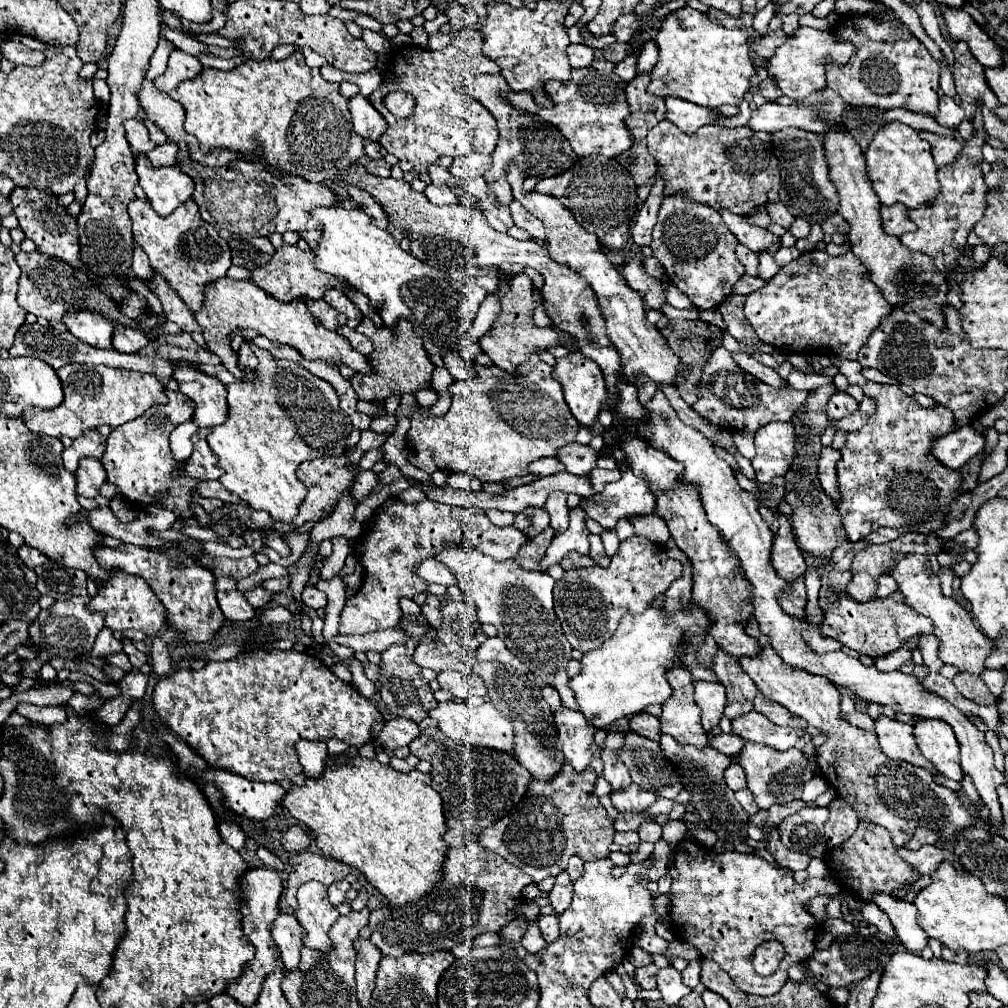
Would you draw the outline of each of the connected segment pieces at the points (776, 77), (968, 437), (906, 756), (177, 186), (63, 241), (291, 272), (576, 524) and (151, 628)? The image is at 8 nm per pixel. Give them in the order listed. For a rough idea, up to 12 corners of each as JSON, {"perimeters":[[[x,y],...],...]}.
{"perimeters":[[[800,28],[764,68],[792,100],[826,88],[852,44]],[[960,428],[936,440],[930,454],[956,470],[984,450],[984,438]],[[882,714],[874,730],[884,754],[932,768],[920,756],[912,724]],[[136,154],[136,174],[160,216],[194,192],[178,166],[154,168]],[[14,188],[10,202],[38,252],[88,274],[76,218],[58,196]],[[282,244],[252,282],[278,300],[320,300],[338,288],[314,252]],[[570,510],[570,526],[556,534],[542,570],[570,550],[588,554],[586,510]],[[112,570],[88,608],[106,628],[166,626],[162,602],[144,578]]]}

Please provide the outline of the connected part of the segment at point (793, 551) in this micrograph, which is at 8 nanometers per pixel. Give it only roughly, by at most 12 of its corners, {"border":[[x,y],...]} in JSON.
{"border":[[788,518],[770,550],[770,564],[784,580],[805,574],[807,565],[796,546]]}

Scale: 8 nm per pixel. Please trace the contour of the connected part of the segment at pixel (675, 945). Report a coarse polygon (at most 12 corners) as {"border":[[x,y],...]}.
{"border":[[672,940],[664,956],[674,960],[686,956],[686,960],[700,958],[698,948],[684,940]]}

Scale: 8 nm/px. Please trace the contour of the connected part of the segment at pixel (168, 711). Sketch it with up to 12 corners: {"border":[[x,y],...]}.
{"border":[[252,650],[154,688],[210,766],[302,772],[294,744],[382,714],[318,658]]}

